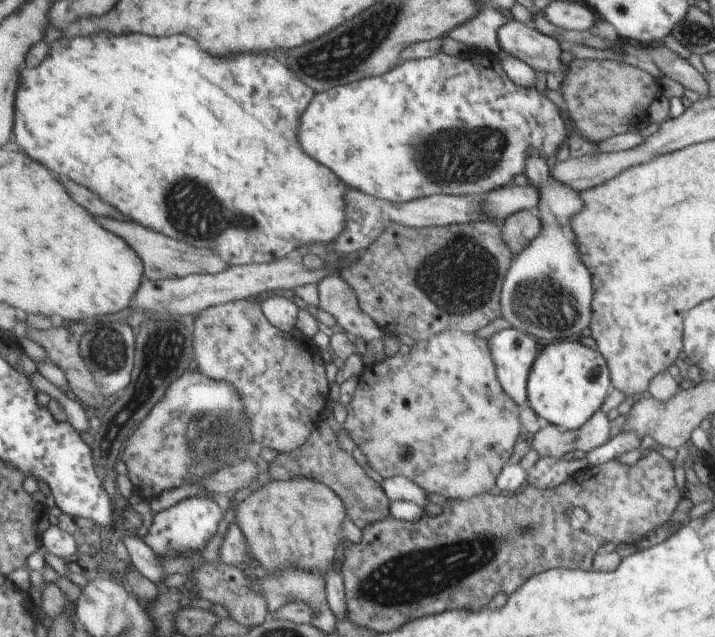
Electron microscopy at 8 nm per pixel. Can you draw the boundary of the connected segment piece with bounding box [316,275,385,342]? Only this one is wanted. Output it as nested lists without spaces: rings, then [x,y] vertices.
[[[338,275],[323,277],[318,282],[316,291],[316,309],[321,309],[330,314],[330,316],[333,316],[336,323],[352,338],[359,336],[359,338],[363,338],[365,342],[369,342],[369,340],[379,340],[381,334],[385,333],[385,330],[382,329],[372,317],[369,317],[367,313],[364,312],[364,309],[359,305],[359,300],[356,298],[354,290],[349,286],[345,286],[343,280],[341,280]]]

